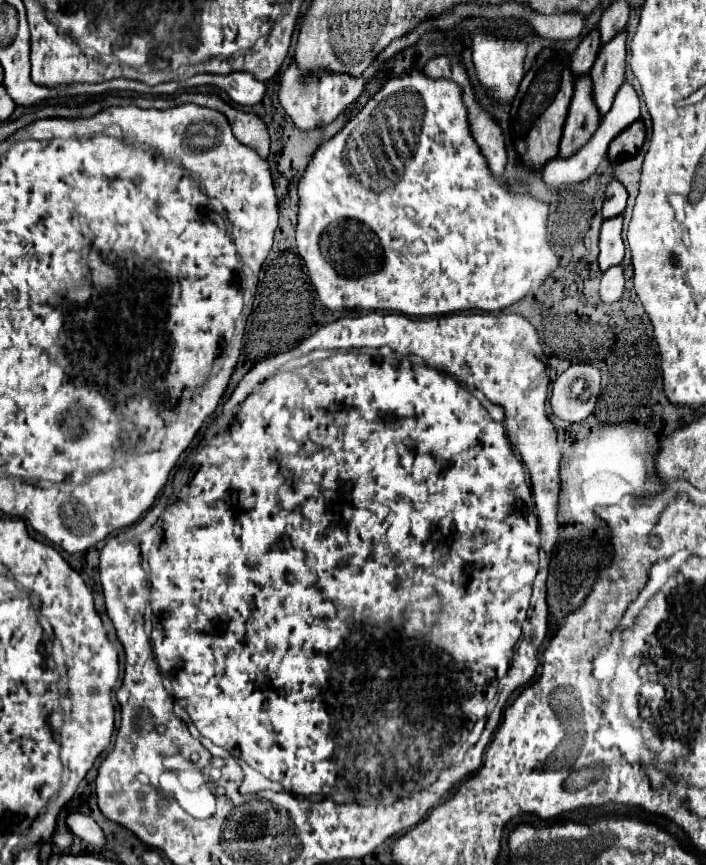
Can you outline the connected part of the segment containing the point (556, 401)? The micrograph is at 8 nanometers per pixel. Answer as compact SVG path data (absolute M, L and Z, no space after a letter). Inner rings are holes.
M578 363L568 367L556 381L552 393L552 411L570 423L584 421L596 407L600 393L600 371L594 365Z

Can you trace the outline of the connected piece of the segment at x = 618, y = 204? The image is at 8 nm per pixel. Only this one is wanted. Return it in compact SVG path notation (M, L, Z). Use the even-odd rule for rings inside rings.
M612 179L608 189L606 189L606 201L604 201L604 207L602 207L604 219L620 215L626 207L626 199L628 199L626 187L618 179Z

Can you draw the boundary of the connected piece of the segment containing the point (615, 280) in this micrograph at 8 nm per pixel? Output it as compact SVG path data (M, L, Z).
M620 265L606 269L602 275L602 283L600 283L602 301L606 301L606 303L618 301L622 297L622 291L624 291L624 281L626 279L624 279L624 271Z

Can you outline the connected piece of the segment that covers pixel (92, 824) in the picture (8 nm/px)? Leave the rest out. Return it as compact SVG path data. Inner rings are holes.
M72 813L72 815L68 815L66 823L72 829L72 833L76 833L80 839L92 843L94 847L104 847L106 845L106 835L96 825L96 821L92 821L90 817L86 817L82 813Z

